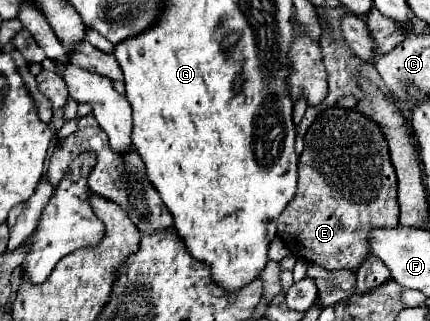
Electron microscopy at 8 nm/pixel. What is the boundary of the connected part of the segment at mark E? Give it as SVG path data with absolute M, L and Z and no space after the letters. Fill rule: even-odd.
M331 106L323 110L305 134L305 150L299 156L297 194L291 204L287 204L287 210L283 210L283 214L279 216L279 238L299 260L315 262L325 270L357 270L369 254L369 230L391 228L397 224L397 174L381 128L377 126L377 122L355 108Z

